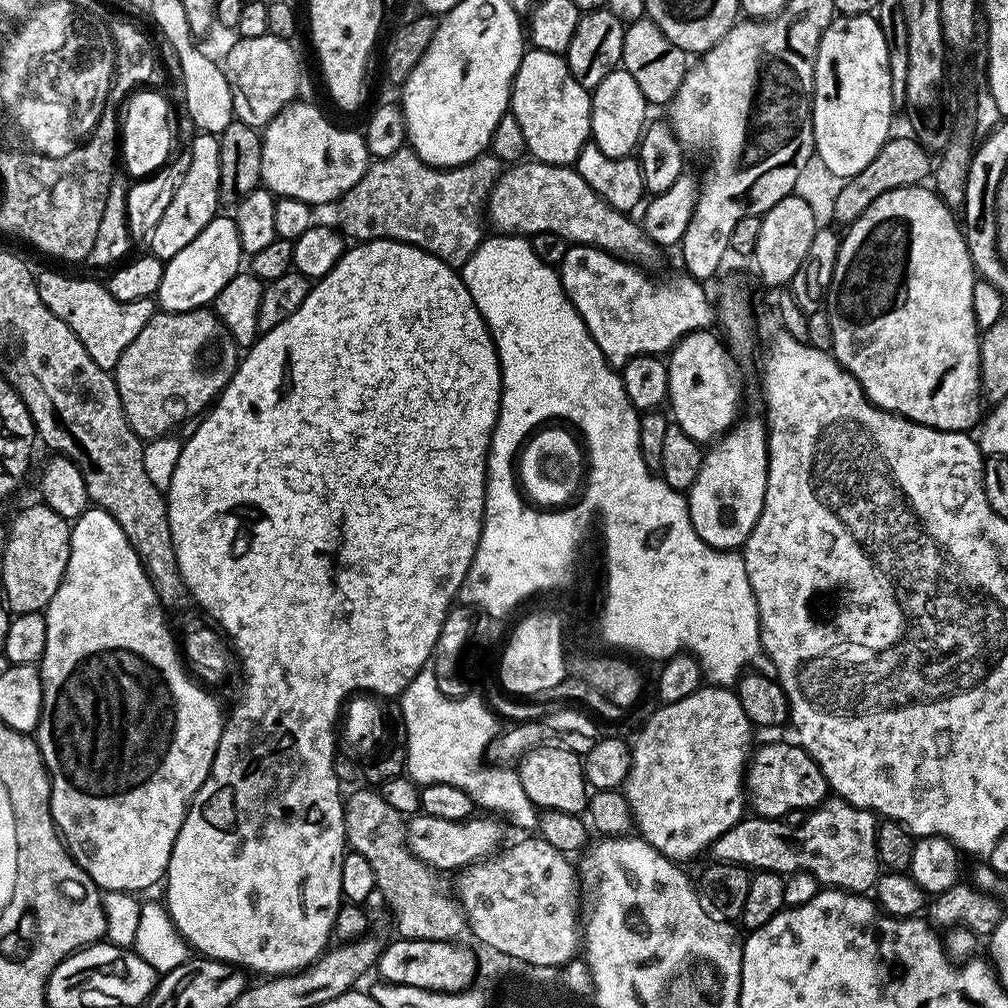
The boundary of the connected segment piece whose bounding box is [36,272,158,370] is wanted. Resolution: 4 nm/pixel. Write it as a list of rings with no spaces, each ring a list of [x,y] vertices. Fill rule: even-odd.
[[[44,272],[36,276],[38,294],[42,302],[74,334],[78,334],[78,342],[86,346],[86,354],[98,362],[98,366],[109,370],[115,369],[118,358],[138,338],[138,333],[142,331],[142,326],[150,322],[150,318],[155,316],[158,305],[155,299],[135,300],[134,302],[122,302],[108,293],[107,287],[96,280],[79,280],[76,276],[63,276],[60,272]]]

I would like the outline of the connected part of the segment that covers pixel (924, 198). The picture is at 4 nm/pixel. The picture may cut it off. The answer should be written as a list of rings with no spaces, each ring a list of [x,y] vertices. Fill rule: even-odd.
[[[917,186],[890,190],[869,204],[861,216],[847,225],[837,250],[837,262],[826,295],[826,311],[830,318],[831,353],[837,362],[848,370],[862,386],[869,400],[877,408],[885,408],[897,416],[904,416],[919,424],[925,424],[947,432],[968,432],[981,423],[982,393],[980,390],[980,332],[974,318],[974,282],[978,273],[972,267],[968,240],[957,213],[944,205],[942,198],[931,187]]]

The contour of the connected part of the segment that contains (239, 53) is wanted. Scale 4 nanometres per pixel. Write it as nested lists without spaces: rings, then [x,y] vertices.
[[[277,36],[237,39],[235,43],[222,59],[226,80],[233,94],[235,119],[260,130],[285,106],[297,99],[296,92],[302,75],[300,56],[292,40],[283,40]]]

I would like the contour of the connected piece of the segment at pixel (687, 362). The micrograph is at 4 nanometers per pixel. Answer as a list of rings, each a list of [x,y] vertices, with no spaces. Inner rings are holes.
[[[699,328],[682,337],[667,353],[667,411],[671,419],[701,446],[711,445],[731,430],[740,412],[740,380],[728,357],[729,349],[715,336],[715,331]]]

